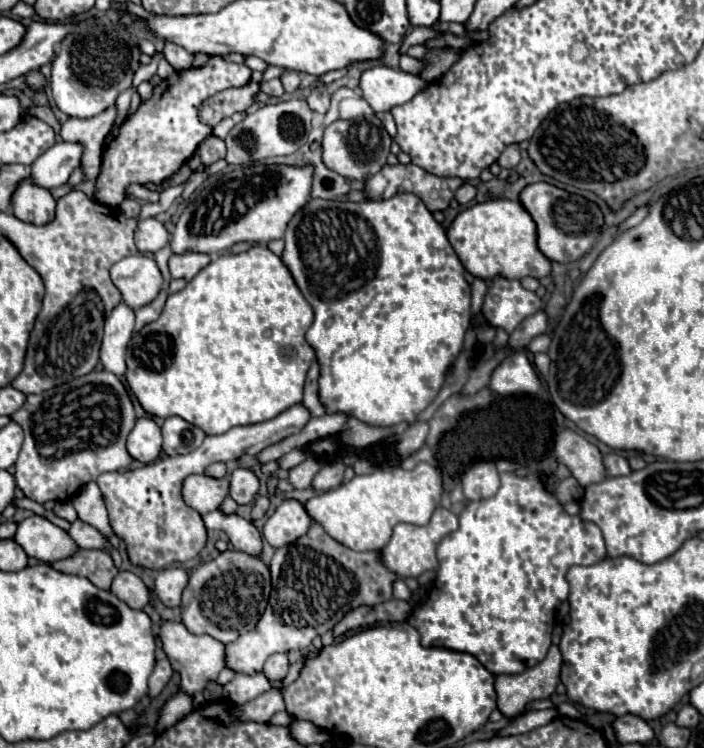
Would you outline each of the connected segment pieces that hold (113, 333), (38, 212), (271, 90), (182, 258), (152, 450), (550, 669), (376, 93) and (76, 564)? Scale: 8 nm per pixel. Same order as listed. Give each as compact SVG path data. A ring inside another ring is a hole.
M119 304L105 322L105 336L101 344L101 364L107 372L125 374L125 348L131 340L135 314L127 304Z
M25 178L17 184L11 196L13 214L29 224L47 224L55 216L55 198L47 188L37 188L33 180Z
M273 78L273 80L265 82L265 84L261 84L261 90L263 90L265 94L269 94L269 96L281 96L281 94L285 92L279 78Z
M185 252L185 254L173 254L169 258L169 270L173 278L185 278L191 280L201 268L205 268L211 262L211 256L199 254L199 252Z
M141 418L127 438L127 452L131 458L149 464L161 454L161 442L161 428L151 418Z
M551 646L547 656L523 674L501 674L495 678L497 708L505 718L525 714L525 706L533 700L549 698L559 682L563 664L557 646Z
M375 66L361 74L361 92L375 112L389 112L397 104L405 104L425 88L425 80L403 70Z
M77 550L73 556L65 560L57 560L51 564L57 572L75 574L91 580L97 588L111 592L113 576L117 576L117 568L111 560L111 556L105 556L105 552L97 550Z

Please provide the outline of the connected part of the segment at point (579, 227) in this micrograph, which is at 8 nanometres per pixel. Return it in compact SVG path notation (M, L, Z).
M535 182L521 190L519 202L531 214L533 222L537 224L537 246L539 250L555 262L575 262L585 252L591 250L593 242L601 234L603 228L603 214L597 204L589 202L583 196L569 194L553 184Z

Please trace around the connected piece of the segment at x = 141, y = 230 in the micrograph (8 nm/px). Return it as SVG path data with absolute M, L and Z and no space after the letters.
M157 218L141 220L135 230L135 244L141 252L157 252L169 244L169 232Z

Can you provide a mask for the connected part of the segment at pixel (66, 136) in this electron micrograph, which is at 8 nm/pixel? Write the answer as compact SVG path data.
M107 108L105 112L81 120L81 118L67 118L61 124L61 138L67 142L81 142L85 146L81 166L85 170L85 180L97 178L99 168L101 168L101 144L107 132L111 130L113 122L117 118L117 108Z

